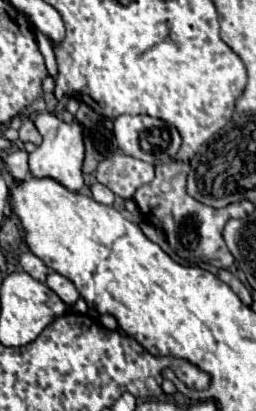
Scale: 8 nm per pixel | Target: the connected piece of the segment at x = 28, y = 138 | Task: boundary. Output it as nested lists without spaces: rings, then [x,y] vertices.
[[[31,120],[23,122],[23,126],[21,126],[21,130],[19,130],[19,138],[21,138],[23,142],[31,142],[31,144],[35,144],[35,146],[41,146],[41,142],[43,142],[41,134],[37,132],[37,128],[33,126]]]

